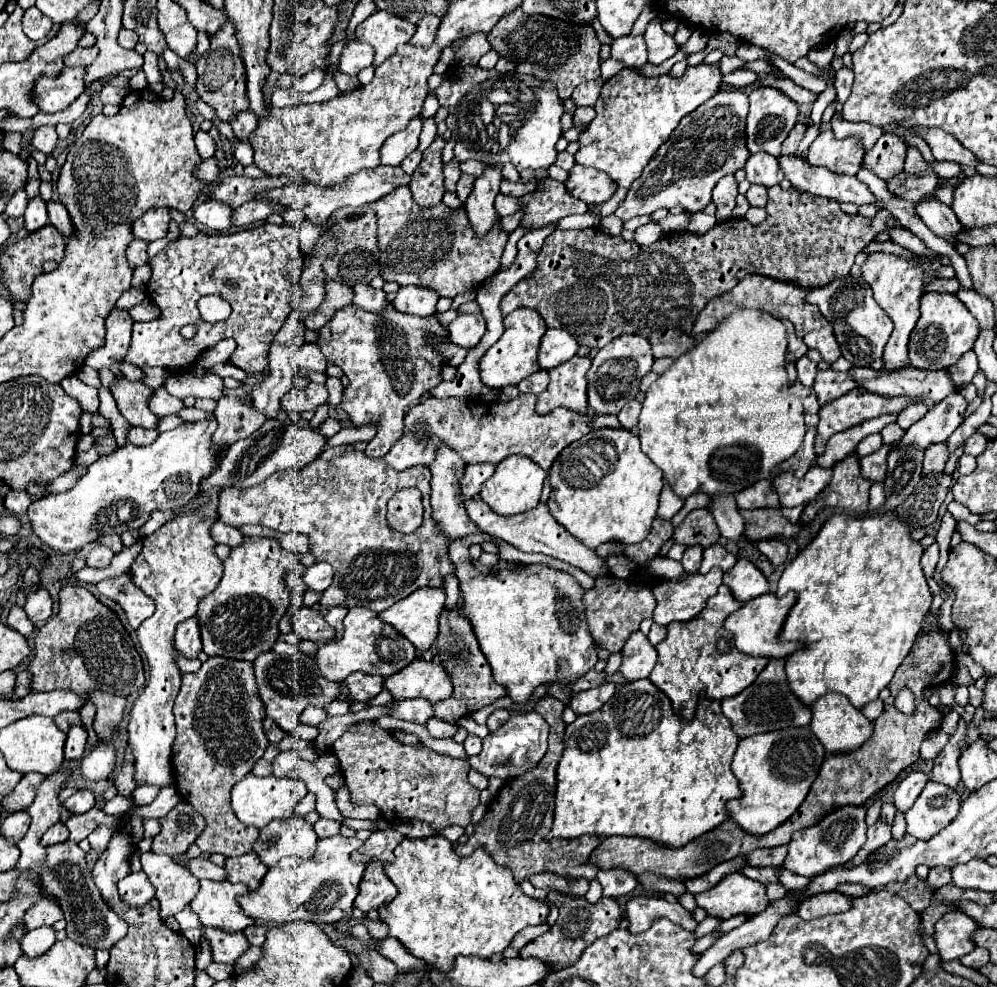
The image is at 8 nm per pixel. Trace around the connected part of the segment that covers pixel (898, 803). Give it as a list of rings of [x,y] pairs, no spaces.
[[[910,771],[910,773],[898,783],[898,789],[896,789],[896,793],[894,793],[894,807],[896,807],[898,811],[906,813],[906,811],[914,805],[916,797],[920,795],[920,791],[922,791],[922,787],[924,787],[926,783],[928,783],[928,775],[926,775],[926,773],[922,773],[922,771]]]

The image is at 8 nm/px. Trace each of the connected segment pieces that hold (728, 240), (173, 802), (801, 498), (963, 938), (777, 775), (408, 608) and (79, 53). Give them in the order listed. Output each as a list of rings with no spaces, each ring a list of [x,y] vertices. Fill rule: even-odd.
[[[774,185],[768,189],[768,202],[765,207],[767,211],[767,217],[760,223],[760,225],[750,225],[746,219],[728,219],[728,221],[722,221],[722,223],[716,223],[708,233],[704,235],[696,235],[696,233],[672,233],[672,241],[668,237],[662,237],[658,239],[656,243],[652,245],[638,245],[636,241],[624,241],[622,237],[612,237],[600,229],[582,229],[582,231],[560,231],[556,229],[546,241],[544,241],[544,247],[540,249],[538,257],[536,257],[536,269],[526,275],[522,281],[518,281],[510,293],[506,293],[502,297],[502,303],[500,303],[500,309],[502,309],[502,315],[508,315],[512,313],[514,309],[520,309],[520,307],[528,307],[528,309],[534,309],[542,315],[542,319],[546,321],[548,327],[562,327],[566,329],[572,337],[576,337],[576,341],[580,345],[586,345],[586,347],[592,347],[592,349],[600,349],[604,347],[606,343],[610,343],[614,337],[622,335],[622,333],[636,333],[636,335],[644,335],[650,345],[652,345],[652,351],[656,357],[672,357],[672,359],[678,359],[680,355],[684,355],[688,349],[690,349],[690,331],[692,331],[692,325],[698,317],[698,313],[704,309],[704,305],[730,291],[738,281],[742,281],[746,275],[750,273],[756,273],[756,275],[764,275],[764,277],[772,277],[776,281],[788,281],[788,283],[794,283],[798,287],[814,287],[814,283],[830,283],[830,279],[836,279],[836,277],[846,277],[850,273],[850,267],[854,265],[854,257],[864,249],[868,247],[880,233],[886,233],[888,229],[892,227],[902,227],[896,217],[886,211],[886,209],[880,209],[872,219],[866,219],[862,215],[856,215],[856,217],[848,217],[838,203],[830,203],[830,199],[818,199],[814,195],[806,195],[806,193],[800,193],[800,191],[794,191],[794,189],[788,189],[784,191],[780,185]]]
[[[162,787],[158,797],[152,801],[152,805],[144,805],[144,807],[136,807],[138,815],[144,815],[144,819],[162,819],[164,815],[168,815],[178,803],[182,801],[182,797],[178,795],[176,787]]]
[[[818,465],[810,467],[810,471],[802,479],[798,479],[794,471],[786,471],[770,479],[782,507],[796,507],[810,503],[826,487],[828,481],[830,469],[822,469]]]
[[[948,911],[946,915],[942,915],[942,919],[934,925],[934,941],[940,957],[944,961],[952,961],[970,953],[974,949],[970,935],[976,929],[978,925],[974,923],[974,919],[970,919],[962,911]]]
[[[788,727],[782,731],[758,733],[740,741],[732,773],[740,781],[744,797],[728,803],[734,821],[752,835],[764,835],[782,825],[806,799],[812,781],[824,759],[824,747],[808,727]]]
[[[418,589],[394,607],[380,613],[380,619],[398,629],[418,651],[428,651],[438,635],[438,617],[444,609],[444,591]]]
[[[76,47],[66,59],[64,59],[64,65],[68,67],[88,67],[94,59],[98,57],[98,47],[88,47],[88,49],[82,49],[82,47]]]

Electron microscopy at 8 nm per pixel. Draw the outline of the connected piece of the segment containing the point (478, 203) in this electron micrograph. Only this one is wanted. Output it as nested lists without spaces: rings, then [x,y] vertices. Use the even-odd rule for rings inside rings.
[[[488,165],[486,171],[480,177],[476,177],[474,191],[468,195],[464,203],[468,219],[478,235],[484,235],[498,219],[498,213],[494,211],[492,203],[500,191],[500,181],[502,181],[500,169],[496,165]]]

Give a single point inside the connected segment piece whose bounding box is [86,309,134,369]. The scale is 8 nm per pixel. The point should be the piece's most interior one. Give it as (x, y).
(118, 324)

